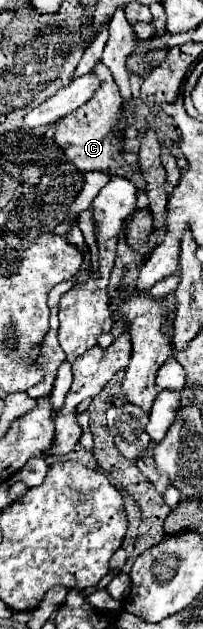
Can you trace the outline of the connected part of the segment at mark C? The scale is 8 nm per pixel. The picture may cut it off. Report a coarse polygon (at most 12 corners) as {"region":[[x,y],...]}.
{"region":[[102,62],[102,88],[58,120],[54,140],[82,172],[132,180],[140,164],[124,160],[114,132],[124,100]]}

